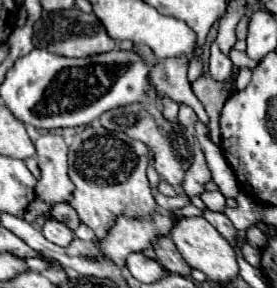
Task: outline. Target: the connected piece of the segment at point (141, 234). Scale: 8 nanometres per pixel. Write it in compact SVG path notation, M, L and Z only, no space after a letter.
M155 213L153 221L139 221L131 217L121 217L115 221L115 225L109 229L109 235L105 239L97 239L101 243L101 251L117 263L117 267L125 267L125 257L133 251L143 251L151 247L151 239L157 235L169 235L171 227L177 219L169 217L167 213Z

